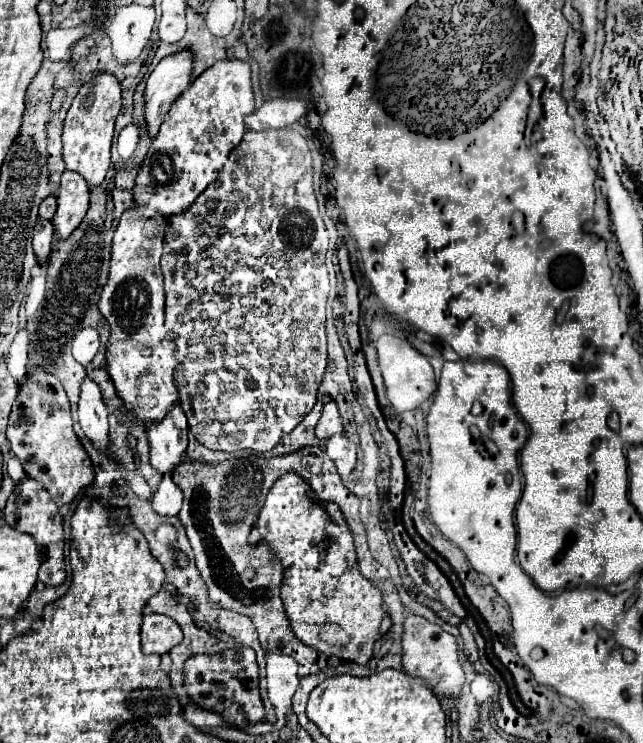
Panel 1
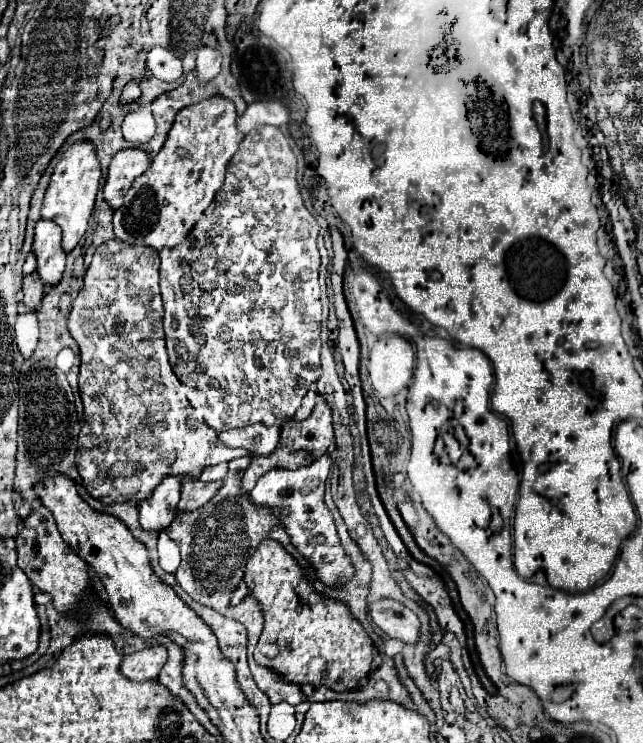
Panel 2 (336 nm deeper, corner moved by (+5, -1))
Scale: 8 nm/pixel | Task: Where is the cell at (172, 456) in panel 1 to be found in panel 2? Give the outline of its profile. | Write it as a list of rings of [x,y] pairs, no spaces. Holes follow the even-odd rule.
[[[166,477],[162,485],[156,487],[152,497],[138,507],[142,529],[156,533],[168,529],[170,521],[174,521],[176,517],[178,499],[180,499],[180,479]]]

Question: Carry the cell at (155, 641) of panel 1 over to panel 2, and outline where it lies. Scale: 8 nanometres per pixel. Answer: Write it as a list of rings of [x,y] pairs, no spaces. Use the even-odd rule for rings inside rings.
[[[152,645],[142,651],[136,651],[132,655],[126,655],[120,665],[120,671],[130,681],[138,681],[138,683],[150,681],[150,679],[158,677],[160,669],[166,663],[166,657],[168,657],[168,653],[162,645]]]

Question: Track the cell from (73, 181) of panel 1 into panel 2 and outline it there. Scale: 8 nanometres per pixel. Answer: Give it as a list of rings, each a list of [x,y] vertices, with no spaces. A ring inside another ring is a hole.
[[[40,219],[36,223],[34,231],[34,245],[32,251],[36,255],[36,271],[44,287],[56,287],[58,281],[62,279],[64,273],[64,263],[66,263],[66,253],[60,247],[62,243],[62,231],[54,221]]]

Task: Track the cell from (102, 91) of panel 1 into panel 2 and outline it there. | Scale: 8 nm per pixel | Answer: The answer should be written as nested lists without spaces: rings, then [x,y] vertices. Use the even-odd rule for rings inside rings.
[[[84,141],[84,143],[76,143],[76,145],[68,147],[68,151],[62,155],[62,159],[58,161],[58,165],[50,177],[50,185],[46,189],[40,215],[42,215],[42,219],[50,219],[56,225],[60,225],[64,253],[70,253],[78,245],[82,235],[86,233],[88,219],[94,209],[94,201],[96,201],[96,193],[98,193],[100,173],[102,173],[100,161],[96,157],[94,145],[90,141]]]

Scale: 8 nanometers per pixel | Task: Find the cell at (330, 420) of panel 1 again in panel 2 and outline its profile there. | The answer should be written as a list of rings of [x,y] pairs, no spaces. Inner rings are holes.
[[[318,401],[308,419],[304,419],[304,421],[290,419],[290,421],[286,421],[286,425],[282,425],[278,447],[270,455],[266,455],[266,457],[264,455],[252,455],[252,461],[246,467],[244,477],[240,481],[240,495],[248,495],[252,491],[252,487],[256,485],[256,481],[274,467],[278,467],[278,469],[300,469],[304,465],[310,465],[318,457],[322,457],[332,443],[334,443],[334,429],[332,429],[330,407],[324,401]]]

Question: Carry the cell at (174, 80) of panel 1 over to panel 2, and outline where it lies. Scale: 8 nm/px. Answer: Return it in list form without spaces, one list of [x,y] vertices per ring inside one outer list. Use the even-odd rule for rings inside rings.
[[[124,149],[112,157],[104,185],[104,201],[112,207],[112,211],[120,209],[126,191],[134,179],[148,169],[148,165],[150,159],[142,149]]]

